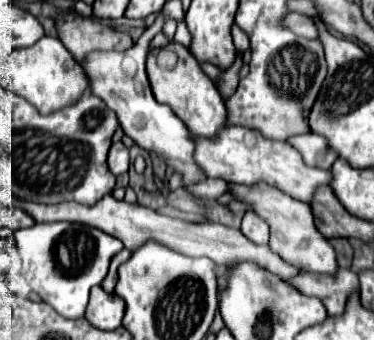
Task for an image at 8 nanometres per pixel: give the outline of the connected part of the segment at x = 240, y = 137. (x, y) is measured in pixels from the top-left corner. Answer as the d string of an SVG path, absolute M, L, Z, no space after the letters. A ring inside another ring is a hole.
M230 124L228 128L224 128L224 132L220 132L218 140L194 138L194 142L198 144L194 158L198 160L198 164L202 164L206 176L210 178L222 178L226 182L244 184L244 186L254 186L258 182L264 182L302 202L312 202L316 190L320 186L330 186L332 182L330 170L304 164L302 154L294 146L286 142L266 140L264 136L258 136L258 132L244 126Z

